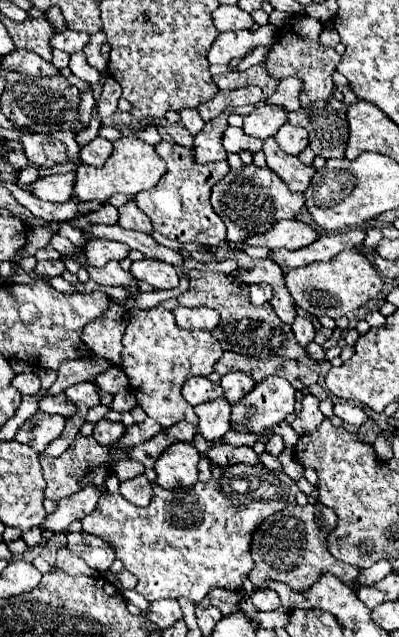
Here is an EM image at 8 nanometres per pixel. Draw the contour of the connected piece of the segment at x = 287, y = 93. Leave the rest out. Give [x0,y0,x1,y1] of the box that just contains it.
[268,78,304,110]

